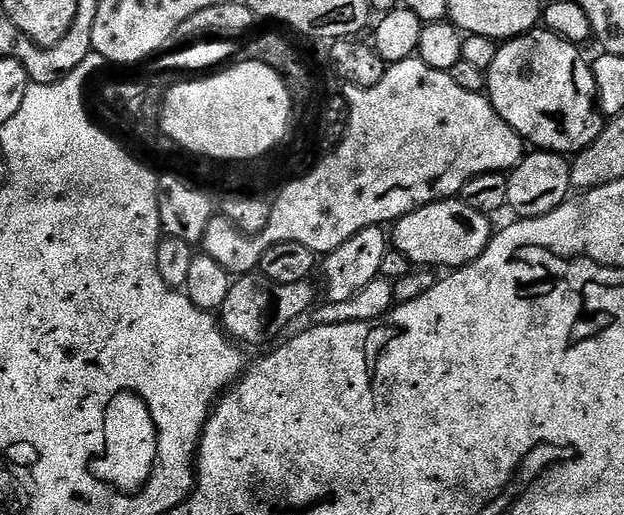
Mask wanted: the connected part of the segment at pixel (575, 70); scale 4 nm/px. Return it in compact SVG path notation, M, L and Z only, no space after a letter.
M532 31L500 44L493 67L486 70L485 93L492 107L528 146L536 150L574 155L587 149L601 135L605 118L597 108L593 71L588 58L583 58L579 53L582 53L580 46L571 45L556 33Z

